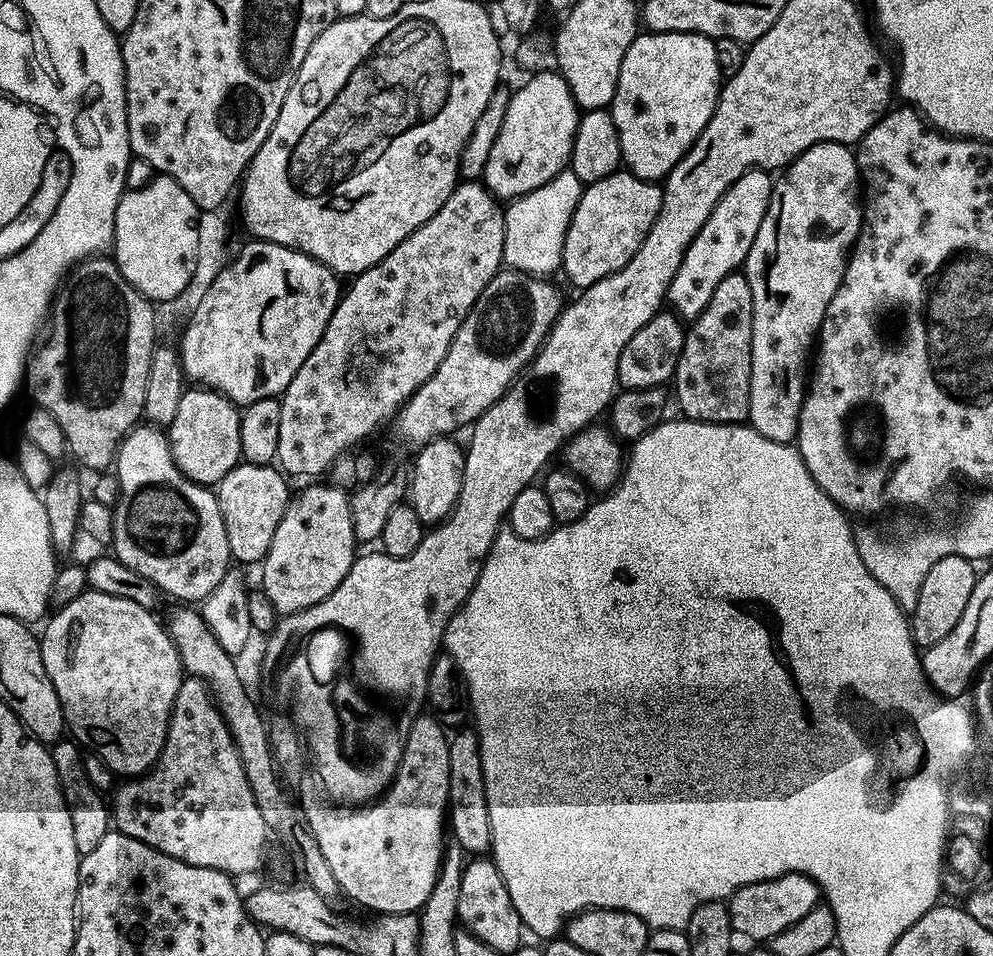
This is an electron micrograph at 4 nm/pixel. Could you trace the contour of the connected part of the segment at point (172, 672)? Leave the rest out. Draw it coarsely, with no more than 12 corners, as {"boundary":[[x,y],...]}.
{"boundary":[[89,590],[39,637],[67,731],[120,778],[168,740],[167,627]]}

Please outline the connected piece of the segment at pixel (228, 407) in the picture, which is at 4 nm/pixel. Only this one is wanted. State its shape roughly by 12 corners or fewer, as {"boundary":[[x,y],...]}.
{"boundary":[[192,386],[166,428],[176,469],[215,486],[242,460],[241,409]]}

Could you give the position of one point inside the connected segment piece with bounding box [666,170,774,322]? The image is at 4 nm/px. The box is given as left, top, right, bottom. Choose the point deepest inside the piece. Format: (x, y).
(719, 249)

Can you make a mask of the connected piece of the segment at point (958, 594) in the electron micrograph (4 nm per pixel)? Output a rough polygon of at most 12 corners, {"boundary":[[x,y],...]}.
{"boundary":[[947,556],[926,570],[910,613],[923,650],[954,630],[977,565]]}

